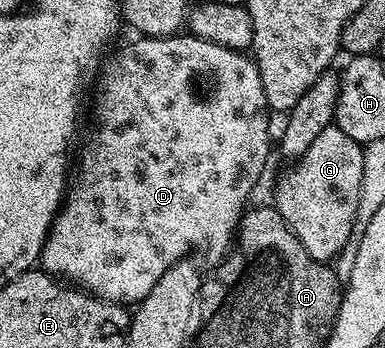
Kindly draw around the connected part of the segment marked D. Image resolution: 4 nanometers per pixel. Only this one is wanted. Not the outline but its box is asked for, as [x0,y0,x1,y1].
[39,34,271,306]

